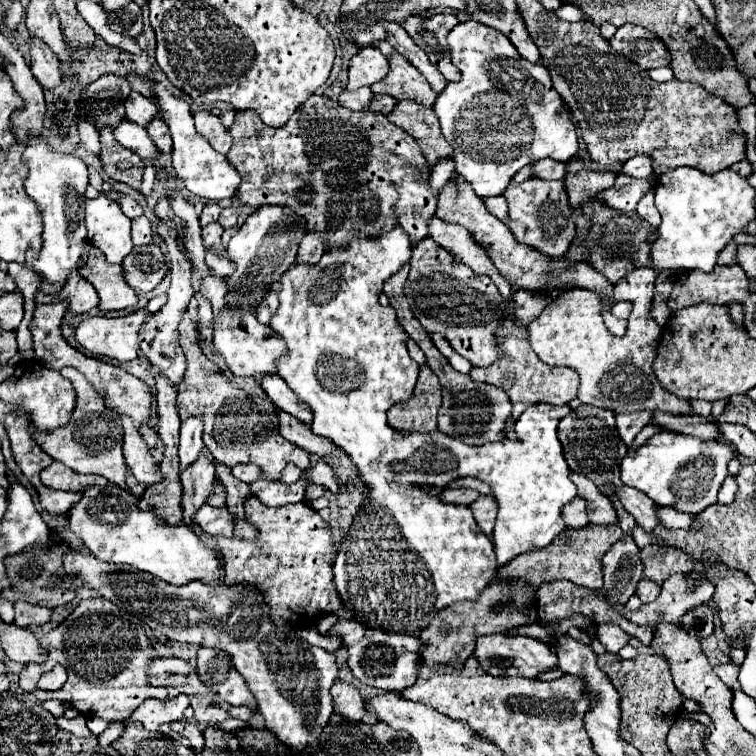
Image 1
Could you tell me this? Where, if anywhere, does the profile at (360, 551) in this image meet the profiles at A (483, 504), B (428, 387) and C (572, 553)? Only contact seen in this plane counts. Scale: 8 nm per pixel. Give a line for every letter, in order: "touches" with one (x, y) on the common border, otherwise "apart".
A: touches (494, 520)
B: touches (404, 402)
C: touches (529, 550)

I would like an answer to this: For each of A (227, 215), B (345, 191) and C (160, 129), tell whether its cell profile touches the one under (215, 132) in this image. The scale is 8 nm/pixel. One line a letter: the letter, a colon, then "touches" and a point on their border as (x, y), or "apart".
A: apart
B: touches (232, 140)
C: apart

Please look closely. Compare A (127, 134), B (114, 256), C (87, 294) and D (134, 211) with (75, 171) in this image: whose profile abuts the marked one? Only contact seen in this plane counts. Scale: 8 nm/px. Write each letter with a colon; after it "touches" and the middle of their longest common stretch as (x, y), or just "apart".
A: apart
B: touches (84, 222)
C: touches (69, 277)
D: apart

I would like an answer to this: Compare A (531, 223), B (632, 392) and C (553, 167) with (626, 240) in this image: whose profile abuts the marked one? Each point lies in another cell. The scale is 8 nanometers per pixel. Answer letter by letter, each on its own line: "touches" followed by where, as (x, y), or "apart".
A: touches (567, 195)
B: touches (631, 272)
C: touches (566, 171)

